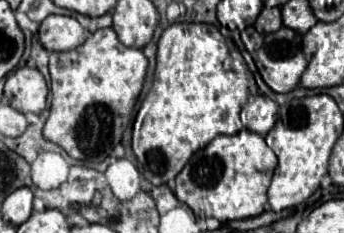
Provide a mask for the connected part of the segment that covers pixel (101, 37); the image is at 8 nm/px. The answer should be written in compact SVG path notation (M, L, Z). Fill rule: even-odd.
M111 27L91 33L83 45L71 51L51 53L51 109L43 137L63 147L73 159L89 163L107 159L131 121L147 65L143 51L123 45Z

